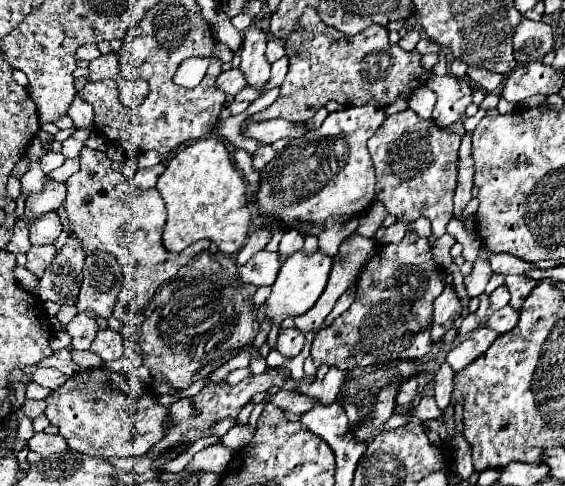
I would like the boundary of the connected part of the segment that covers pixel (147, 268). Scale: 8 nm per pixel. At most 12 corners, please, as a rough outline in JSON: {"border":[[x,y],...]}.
{"border":[[83,146],[65,208],[87,254],[109,252],[121,322],[211,244],[161,244],[167,212]]}

